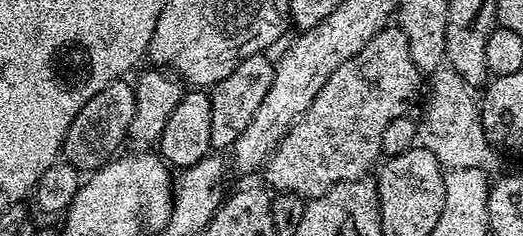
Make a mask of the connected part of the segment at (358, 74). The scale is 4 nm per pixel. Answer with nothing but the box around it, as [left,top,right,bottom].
[263,25,423,201]

